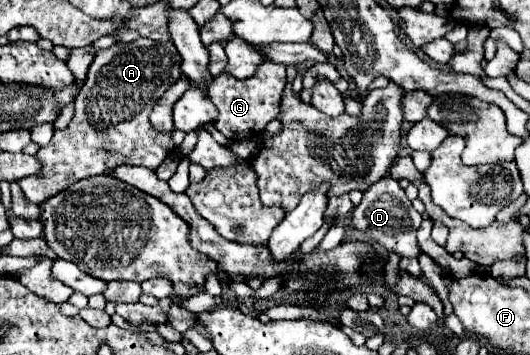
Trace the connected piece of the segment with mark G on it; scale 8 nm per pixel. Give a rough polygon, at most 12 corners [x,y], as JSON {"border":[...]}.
{"border":[[261,63],[241,81],[215,77],[215,127],[229,141],[257,137],[279,113],[285,67]]}

